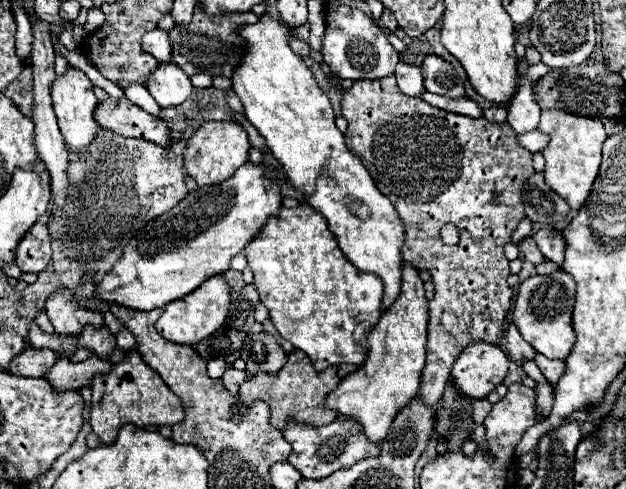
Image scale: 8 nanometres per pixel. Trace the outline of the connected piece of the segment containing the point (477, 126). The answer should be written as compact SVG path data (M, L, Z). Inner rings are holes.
M394 76L380 80L360 80L354 82L342 98L342 116L348 120L346 144L368 168L370 176L376 182L376 188L394 202L394 208L406 224L406 240L402 248L404 262L412 264L418 270L428 270L432 282L424 282L428 302L428 344L426 344L426 366L420 382L420 398L428 404L436 404L444 392L444 410L438 410L436 418L436 436L444 436L450 448L460 448L464 440L476 428L470 408L472 400L462 396L448 384L450 368L462 350L472 342L490 342L500 344L504 334L506 316L510 312L510 300L514 296L506 278L510 276L508 260L504 256L504 246L510 242L512 232L518 222L524 218L522 206L522 184L526 176L534 174L532 154L522 148L516 140L516 132L508 122L490 122L486 118L468 118L462 114L446 112L426 104L420 98L410 98L398 92ZM492 194L498 202L492 204ZM446 222L454 222L460 228L460 244L446 246L440 238L440 228Z

